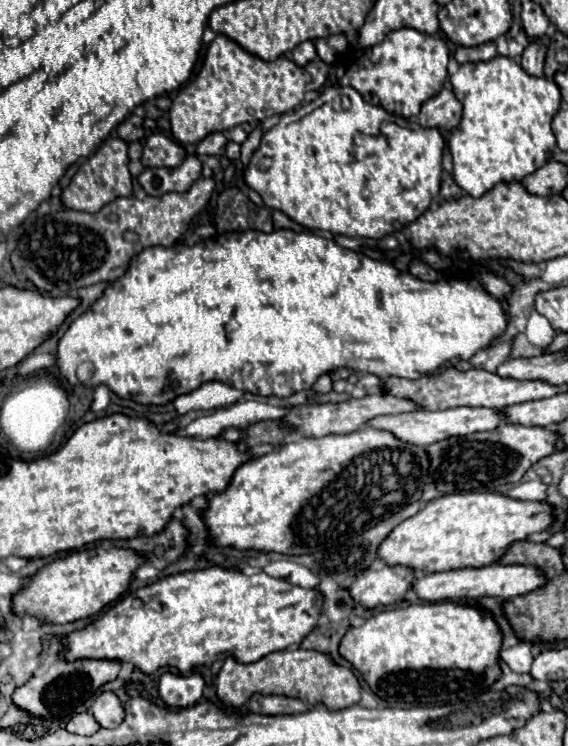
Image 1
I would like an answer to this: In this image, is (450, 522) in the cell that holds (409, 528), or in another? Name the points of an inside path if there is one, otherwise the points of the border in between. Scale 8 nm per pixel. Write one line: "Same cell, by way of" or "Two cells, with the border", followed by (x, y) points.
Same cell, by way of (430, 530)

